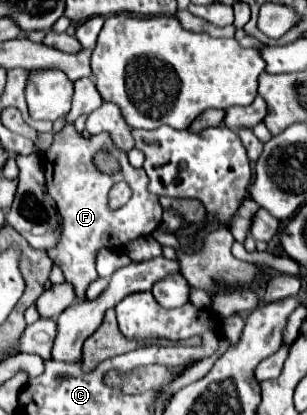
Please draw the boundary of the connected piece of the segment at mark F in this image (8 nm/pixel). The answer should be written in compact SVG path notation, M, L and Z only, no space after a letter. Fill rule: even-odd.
M69 123L61 131L53 135L51 147L45 151L45 171L47 171L47 191L57 203L57 211L61 215L61 235L57 239L57 245L47 251L47 255L55 261L55 265L61 267L65 279L75 287L77 299L85 301L85 291L91 281L95 281L99 275L95 271L95 257L99 249L125 249L125 245L137 237L151 235L161 225L163 209L159 205L159 199L147 193L147 177L143 169L135 169L127 161L127 153L113 147L111 151L121 163L121 173L117 175L103 175L93 165L93 153L107 145L109 135L89 135L83 137L77 133L75 125ZM125 181L133 195L127 205L123 205L117 211L109 211L107 195L109 189Z

